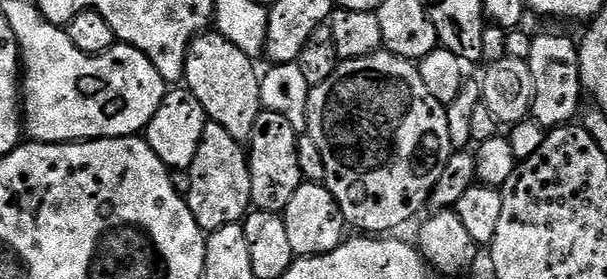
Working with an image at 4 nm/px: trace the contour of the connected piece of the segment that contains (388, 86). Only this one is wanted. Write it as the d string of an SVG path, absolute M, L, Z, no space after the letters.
M384 49L371 53L367 57L338 62L335 73L331 73L331 77L327 77L327 81L323 81L317 87L312 88L308 118L309 127L307 134L315 141L315 146L323 157L324 185L331 193L331 197L335 197L346 224L350 228L358 227L361 230L358 232L361 233L396 232L393 231L396 227L403 226L421 206L424 208L429 202L429 196L433 194L435 185L443 177L443 169L447 169L449 159L455 150L451 145L451 133L447 133L446 104L435 101L435 97L431 97L431 93L427 90L427 85L423 85L423 77L419 77L416 62L393 55L390 51Z

